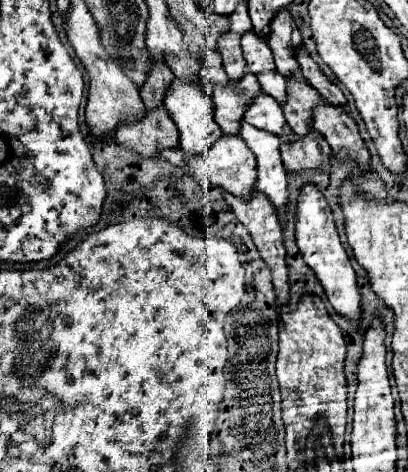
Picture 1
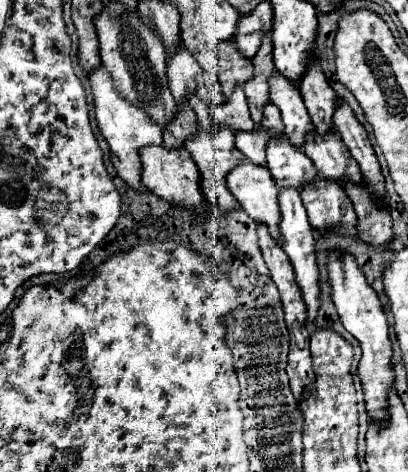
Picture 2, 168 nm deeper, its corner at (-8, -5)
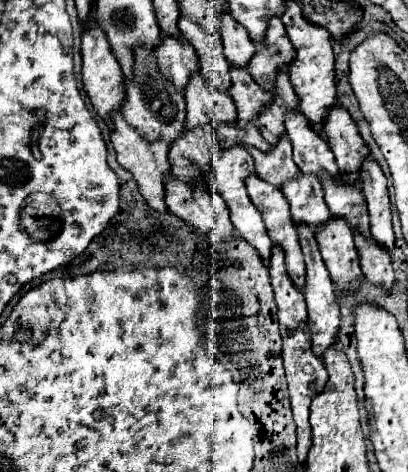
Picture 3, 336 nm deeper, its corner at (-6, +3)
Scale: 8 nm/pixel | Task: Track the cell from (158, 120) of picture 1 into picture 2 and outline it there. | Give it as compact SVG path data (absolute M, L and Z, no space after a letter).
M146 146L138 150L140 154L140 162L142 162L142 184L144 188L148 188L150 192L154 192L156 196L168 200L168 202L176 202L176 204L184 204L188 208L194 208L196 212L206 210L206 202L204 196L200 192L198 186L198 168L190 156L190 152L186 148L166 148L166 146Z

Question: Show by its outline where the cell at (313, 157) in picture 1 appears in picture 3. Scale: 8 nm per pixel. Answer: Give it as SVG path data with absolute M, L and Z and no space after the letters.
M332 218L316 232L316 242L336 288L340 292L356 290L362 272L354 248L354 236L346 220Z

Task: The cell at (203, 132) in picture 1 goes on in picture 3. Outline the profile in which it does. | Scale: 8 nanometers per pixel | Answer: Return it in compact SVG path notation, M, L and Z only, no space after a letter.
M238 146L238 148L230 148L230 150L224 150L222 152L222 156L212 164L212 172L208 176L208 182L210 182L210 188L214 192L218 192L224 198L224 202L228 204L230 220L232 220L238 236L244 238L248 244L252 244L256 248L256 252L260 254L264 266L268 266L270 256L272 256L272 240L268 236L268 230L264 226L264 220L262 220L260 212L250 202L250 196L248 196L246 184L244 184L244 180L248 176L252 176L252 172L254 172L254 160L252 160L252 156L248 154L246 148Z

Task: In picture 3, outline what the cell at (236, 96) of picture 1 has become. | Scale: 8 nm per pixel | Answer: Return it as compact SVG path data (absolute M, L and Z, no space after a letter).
M282 136L278 146L270 152L258 152L256 148L248 148L248 152L256 162L256 174L276 188L282 188L286 180L292 180L300 174L292 160L292 144L288 136Z

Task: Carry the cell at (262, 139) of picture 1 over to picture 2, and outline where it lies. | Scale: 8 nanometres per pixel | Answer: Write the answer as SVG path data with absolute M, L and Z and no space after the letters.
M280 186L280 192L278 192L278 206L280 206L280 240L282 240L282 248L284 252L288 254L292 266L294 266L294 272L296 272L296 282L304 294L304 302L308 306L308 318L314 320L316 318L316 310L320 306L320 300L318 300L318 266L316 266L316 256L314 256L314 238L312 238L312 226L308 222L308 214L306 214L306 208L302 206L302 200L300 200L300 192L296 188L286 188L286 186Z

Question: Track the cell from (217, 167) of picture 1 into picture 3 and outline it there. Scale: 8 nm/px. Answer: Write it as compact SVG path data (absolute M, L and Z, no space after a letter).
M256 174L246 178L246 188L248 188L248 194L252 198L252 204L258 208L258 212L262 214L262 218L266 222L266 228L270 232L272 242L278 244L282 248L284 256L286 256L286 272L290 272L290 280L302 290L304 284L306 284L306 268L304 268L304 256L302 256L300 242L298 242L298 232L296 232L296 226L290 220L290 204L288 204L288 200L284 198L284 194L278 188L274 188L272 184L266 184Z

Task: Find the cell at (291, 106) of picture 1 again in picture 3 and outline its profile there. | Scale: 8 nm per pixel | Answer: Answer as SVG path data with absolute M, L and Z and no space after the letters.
M322 180L326 204L334 218L342 218L348 222L352 230L358 230L362 236L370 236L368 210L366 200L362 196L360 186L342 184L342 180Z

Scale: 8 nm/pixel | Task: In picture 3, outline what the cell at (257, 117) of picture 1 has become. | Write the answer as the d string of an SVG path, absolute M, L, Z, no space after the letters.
M298 176L288 180L282 186L282 192L292 208L292 222L306 224L312 232L316 232L322 224L326 224L332 216L324 202L322 184L316 176Z

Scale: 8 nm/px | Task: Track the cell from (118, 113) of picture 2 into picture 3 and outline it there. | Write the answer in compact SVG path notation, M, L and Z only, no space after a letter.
M112 114L112 122L114 122L114 132L112 132L112 146L118 154L118 164L126 170L132 172L132 176L136 178L138 186L140 186L140 194L144 196L146 204L158 212L168 212L166 202L164 202L164 194L166 194L166 178L172 176L170 172L170 164L168 164L168 144L166 142L146 142L134 128L130 128L126 124L126 120L122 120L122 114Z

